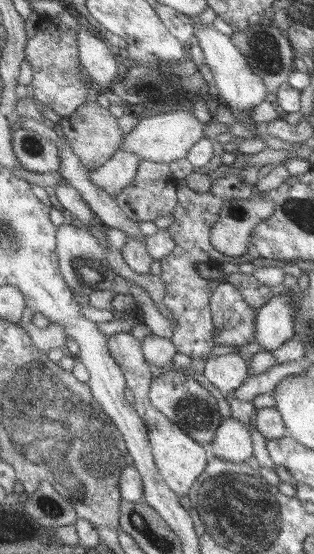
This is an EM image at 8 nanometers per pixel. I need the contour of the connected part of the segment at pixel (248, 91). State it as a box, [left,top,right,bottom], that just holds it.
[191,16,268,136]

